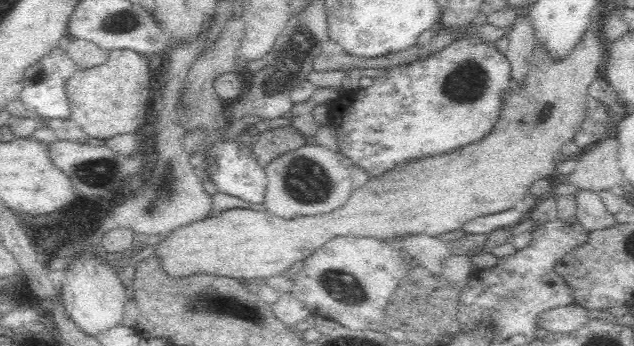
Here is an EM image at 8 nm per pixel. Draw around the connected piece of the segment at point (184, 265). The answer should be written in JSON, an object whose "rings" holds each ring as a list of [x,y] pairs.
{"rings":[[[594,20],[592,26],[586,29],[578,44],[571,48],[568,56],[556,60],[537,42],[532,50],[530,70],[522,85],[515,81],[506,88],[502,96],[500,116],[490,129],[490,134],[482,140],[460,148],[458,152],[448,152],[442,156],[422,158],[410,164],[402,164],[386,176],[372,178],[361,188],[353,190],[347,203],[330,214],[320,216],[300,216],[294,220],[284,220],[278,216],[270,216],[268,212],[248,210],[248,208],[232,208],[220,212],[214,218],[206,218],[184,228],[178,228],[169,233],[168,238],[154,246],[155,255],[159,258],[163,270],[170,276],[190,276],[192,272],[206,272],[216,276],[232,276],[232,278],[268,278],[278,276],[286,268],[296,262],[302,262],[306,256],[314,254],[316,248],[326,244],[336,236],[370,236],[370,238],[400,238],[421,234],[441,237],[463,229],[470,220],[476,220],[480,215],[496,214],[528,197],[529,189],[541,179],[552,180],[560,159],[562,146],[570,142],[580,130],[586,116],[589,86],[593,80],[602,76],[607,54],[603,51],[604,44],[600,39],[601,23]]]}

